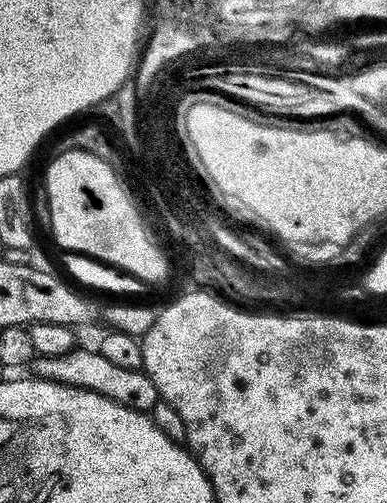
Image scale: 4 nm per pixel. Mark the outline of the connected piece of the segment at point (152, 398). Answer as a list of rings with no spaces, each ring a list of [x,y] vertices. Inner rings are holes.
[[[77,346],[66,354],[37,356],[32,361],[30,368],[31,371],[36,371],[33,373],[39,379],[69,384],[75,388],[85,388],[145,414],[151,413],[152,407],[160,401],[158,386],[154,386],[154,382],[150,380],[147,374],[142,370],[126,370],[111,363],[107,358],[102,358],[102,354],[95,347]]]

